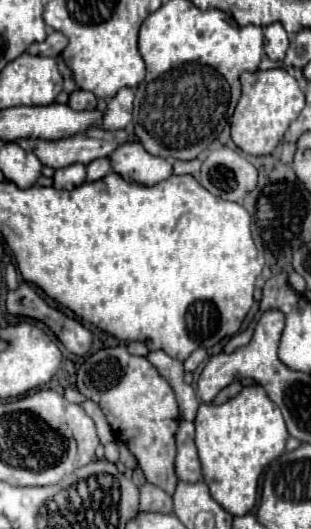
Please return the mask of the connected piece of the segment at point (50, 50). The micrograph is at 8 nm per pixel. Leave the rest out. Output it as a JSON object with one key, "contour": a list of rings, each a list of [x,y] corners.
{"contour":[[[54,32],[42,44],[36,44],[36,48],[38,48],[38,54],[40,56],[58,58],[62,54],[62,50],[66,48],[66,42],[68,42],[68,38],[62,32]]]}

